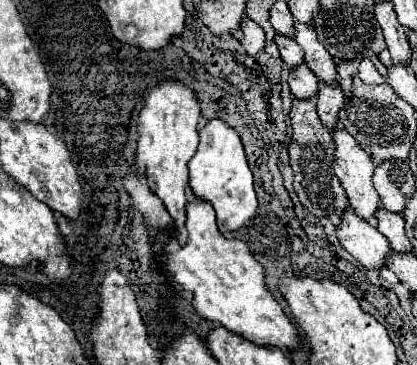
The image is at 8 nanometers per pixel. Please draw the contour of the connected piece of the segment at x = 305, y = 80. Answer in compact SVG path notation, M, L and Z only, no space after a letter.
M304 63L290 71L288 85L290 85L290 91L294 93L294 97L300 97L300 99L316 97L316 85L318 85L316 75Z

